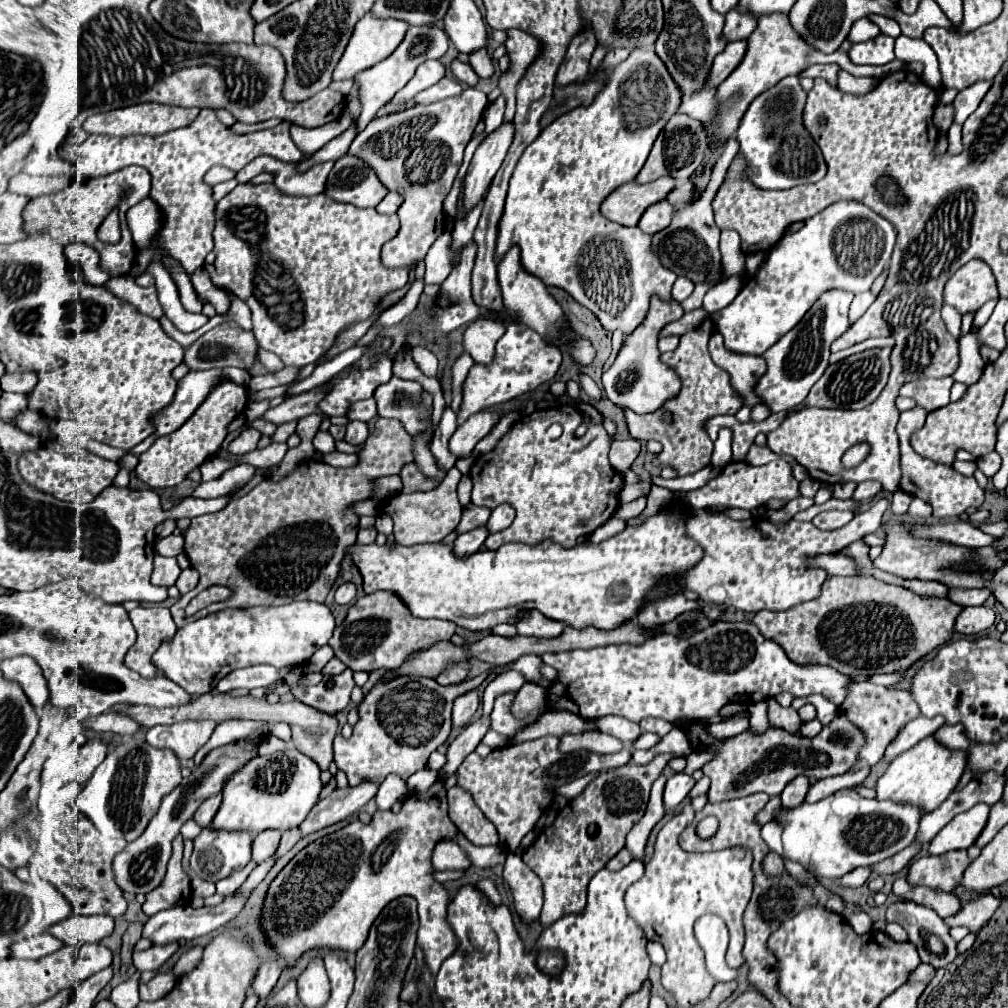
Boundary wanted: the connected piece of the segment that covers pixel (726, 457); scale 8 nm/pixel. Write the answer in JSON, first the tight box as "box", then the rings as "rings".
{"box":[711,430,731,468],"rings":[[[721,430],[719,438],[715,440],[715,448],[713,448],[713,458],[711,464],[717,468],[723,468],[731,462],[731,430]]]}

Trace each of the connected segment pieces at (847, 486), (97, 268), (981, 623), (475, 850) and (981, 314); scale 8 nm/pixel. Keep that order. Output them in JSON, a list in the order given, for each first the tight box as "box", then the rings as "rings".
[{"box":[835,482,857,500],"rings":[[[843,482],[843,484],[837,484],[837,486],[835,486],[835,498],[851,500],[851,498],[853,498],[855,488],[857,488],[857,484],[855,484],[855,482]]]},{"box":[65,244,113,284],"rings":[[[69,244],[65,248],[65,256],[71,266],[75,264],[85,266],[85,278],[91,280],[93,284],[105,284],[107,280],[113,278],[111,272],[105,272],[101,268],[99,252],[95,252],[95,248],[89,244]]]},{"box":[955,606,995,636],"rings":[[[975,606],[975,608],[963,608],[961,614],[957,616],[955,630],[959,634],[971,636],[987,630],[995,622],[995,612],[985,606]]]},{"box":[455,834,507,868],"rings":[[[459,834],[459,836],[455,838],[455,842],[457,842],[461,848],[467,850],[473,866],[479,866],[479,868],[493,868],[495,864],[503,862],[505,856],[507,856],[507,852],[505,852],[499,844],[497,844],[497,846],[483,846],[483,848],[479,848],[479,846],[473,846],[467,838],[463,838],[463,834]]]},{"box":[973,300,997,326],"rings":[[[989,300],[987,304],[983,304],[983,306],[977,310],[977,314],[975,314],[975,322],[973,322],[973,324],[975,324],[975,326],[983,326],[983,324],[989,320],[989,316],[991,316],[995,304],[997,304],[997,300]]]}]

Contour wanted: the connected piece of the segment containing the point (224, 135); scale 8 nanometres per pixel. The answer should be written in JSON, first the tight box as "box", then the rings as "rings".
{"box":[73,108,301,276],"rings":[[[203,108],[199,116],[185,128],[171,130],[161,136],[89,136],[75,154],[73,170],[83,178],[97,178],[113,174],[125,166],[143,166],[151,174],[151,198],[161,210],[163,226],[149,248],[137,252],[131,276],[147,271],[151,262],[163,262],[163,254],[181,264],[191,274],[203,266],[205,256],[213,250],[213,228],[215,228],[215,198],[213,186],[203,182],[203,176],[211,166],[226,166],[236,172],[257,156],[273,156],[283,162],[299,160],[301,150],[289,136],[289,122],[263,132],[235,134],[227,128],[211,108]]]}

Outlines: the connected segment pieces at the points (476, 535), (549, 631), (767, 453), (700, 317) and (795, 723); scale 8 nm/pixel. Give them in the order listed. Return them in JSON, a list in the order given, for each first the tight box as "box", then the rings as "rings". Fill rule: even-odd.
[{"box":[455,526,489,558],"rings":[[[479,526],[479,528],[473,528],[469,532],[459,534],[459,538],[455,540],[455,554],[461,556],[461,558],[471,556],[473,552],[477,552],[483,546],[487,536],[489,536],[487,526]]]},{"box":[517,612,563,638],"rings":[[[531,612],[529,618],[521,618],[517,624],[521,636],[537,636],[537,638],[555,638],[563,634],[563,624],[557,620],[545,618],[541,612]]]},{"box":[745,442,779,466],"rings":[[[753,442],[751,448],[749,448],[749,452],[747,452],[745,462],[751,464],[751,466],[761,466],[767,464],[767,462],[771,462],[771,460],[777,460],[777,458],[779,458],[779,454],[775,454],[773,450],[769,450],[769,448],[759,446],[759,444]]]},{"box":[659,308,708,338],"rings":[[[702,308],[687,312],[681,319],[667,324],[661,330],[659,338],[669,335],[682,336],[686,332],[699,327],[707,316],[708,314]]]},{"box":[769,700,801,734],"rings":[[[769,700],[769,722],[777,728],[791,732],[791,734],[797,734],[799,726],[801,726],[797,710],[795,708],[783,708],[775,700]]]}]

